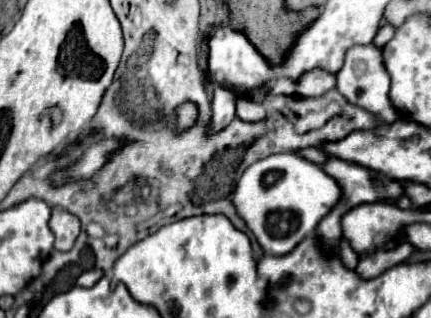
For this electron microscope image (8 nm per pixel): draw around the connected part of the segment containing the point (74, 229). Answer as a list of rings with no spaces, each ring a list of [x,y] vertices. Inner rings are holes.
[[[53,209],[49,225],[51,225],[51,231],[55,235],[53,247],[57,251],[69,251],[81,233],[81,221],[63,209]]]

